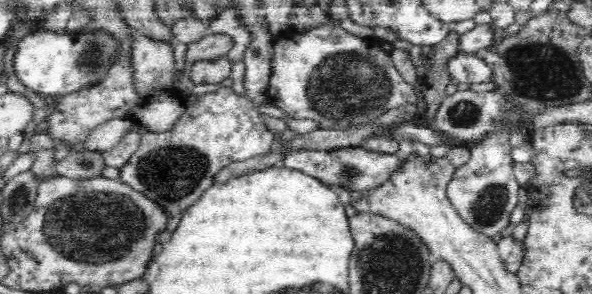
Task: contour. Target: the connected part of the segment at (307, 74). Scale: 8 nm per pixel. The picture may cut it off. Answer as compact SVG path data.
M323 25L323 28L315 28L305 34L293 32L292 28L288 28L275 40L275 54L270 61L272 72L267 98L273 100L269 104L281 108L290 118L315 120L319 122L321 129L347 130L351 126L367 124L383 116L385 112L413 104L417 100L414 86L403 81L390 53L375 48L375 44L367 46L361 37L353 36L342 28Z

